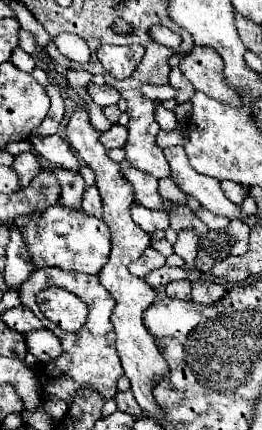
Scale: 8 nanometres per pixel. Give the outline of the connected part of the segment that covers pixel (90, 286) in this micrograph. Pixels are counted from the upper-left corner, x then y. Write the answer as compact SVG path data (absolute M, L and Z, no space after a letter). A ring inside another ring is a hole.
M60 267L36 269L30 275L30 281L26 281L26 285L22 285L20 299L22 299L22 305L32 309L36 313L36 317L62 341L62 347L64 347L64 355L60 355L52 363L46 363L46 365L38 367L38 385L40 385L42 399L46 399L50 395L56 395L56 397L64 399L66 403L70 403L70 397L74 397L74 391L78 387L82 387L82 385L94 385L94 389L98 389L98 393L102 393L106 399L114 397L116 391L118 391L116 383L124 375L124 369L122 369L122 363L120 363L120 357L118 357L118 351L116 351L116 345L114 345L116 333L112 329L112 323L110 323L110 315L112 315L112 309L114 309L116 301L114 301L114 297L110 293L106 293L104 285L100 283L100 277L98 275L64 271ZM52 285L70 289L84 303L88 303L88 307L90 307L88 323L82 329L78 329L74 333L68 333L68 331L60 329L50 319L46 319L44 313L38 309L36 293L40 289L46 289L46 287L52 287Z

